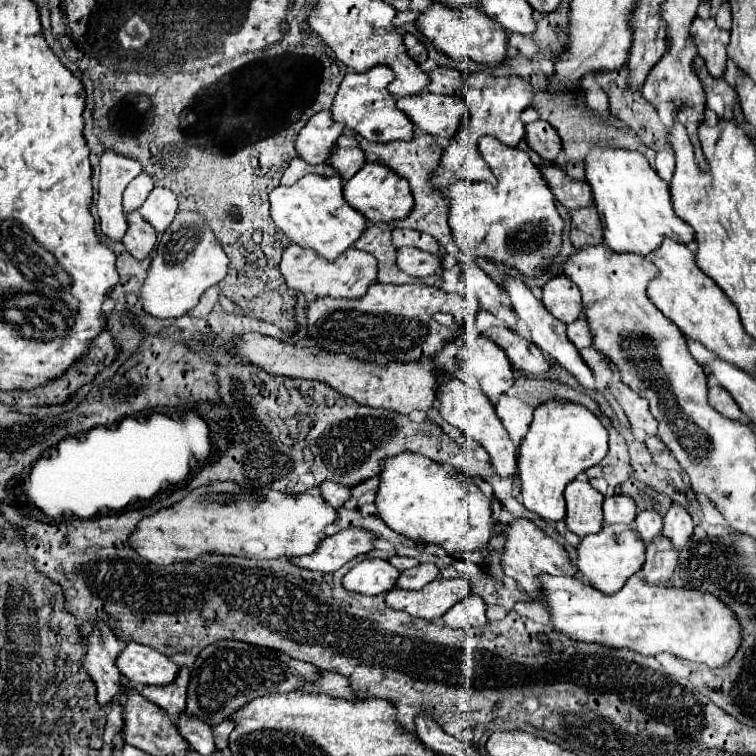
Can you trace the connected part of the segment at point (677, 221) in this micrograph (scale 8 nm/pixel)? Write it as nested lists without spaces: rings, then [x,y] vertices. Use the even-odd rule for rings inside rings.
[[[601,140],[591,146],[583,166],[603,222],[605,246],[615,252],[635,252],[647,256],[661,244],[663,236],[683,244],[693,240],[693,228],[673,212],[669,184],[657,176],[643,154],[613,146],[611,140]]]

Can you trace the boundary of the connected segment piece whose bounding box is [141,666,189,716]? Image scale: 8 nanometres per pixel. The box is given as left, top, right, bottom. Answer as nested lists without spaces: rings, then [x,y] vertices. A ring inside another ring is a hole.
[[[181,666],[175,680],[171,684],[165,686],[145,686],[143,688],[143,696],[151,702],[155,702],[157,706],[165,708],[169,714],[179,714],[185,710],[185,692],[187,692],[187,684],[189,684],[189,668]]]

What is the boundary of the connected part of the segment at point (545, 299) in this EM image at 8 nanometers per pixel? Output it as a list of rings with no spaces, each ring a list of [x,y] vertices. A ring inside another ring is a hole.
[[[555,276],[543,286],[541,302],[549,314],[565,324],[573,322],[573,318],[579,318],[583,314],[579,290],[565,276]]]

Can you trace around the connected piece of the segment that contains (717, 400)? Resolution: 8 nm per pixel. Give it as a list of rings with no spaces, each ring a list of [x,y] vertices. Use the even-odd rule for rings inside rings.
[[[711,386],[709,388],[709,404],[723,414],[725,418],[731,420],[743,420],[743,412],[735,406],[735,402],[731,400],[731,394],[727,390],[721,390],[721,386]]]

